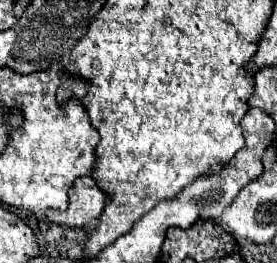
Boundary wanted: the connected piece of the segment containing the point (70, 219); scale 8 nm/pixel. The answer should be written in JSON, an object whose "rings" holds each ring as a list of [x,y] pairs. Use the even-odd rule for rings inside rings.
{"rings":[[[90,175],[78,177],[70,187],[70,203],[64,213],[46,211],[48,221],[66,227],[84,227],[92,219],[98,219],[106,203],[106,195],[96,187]]]}

